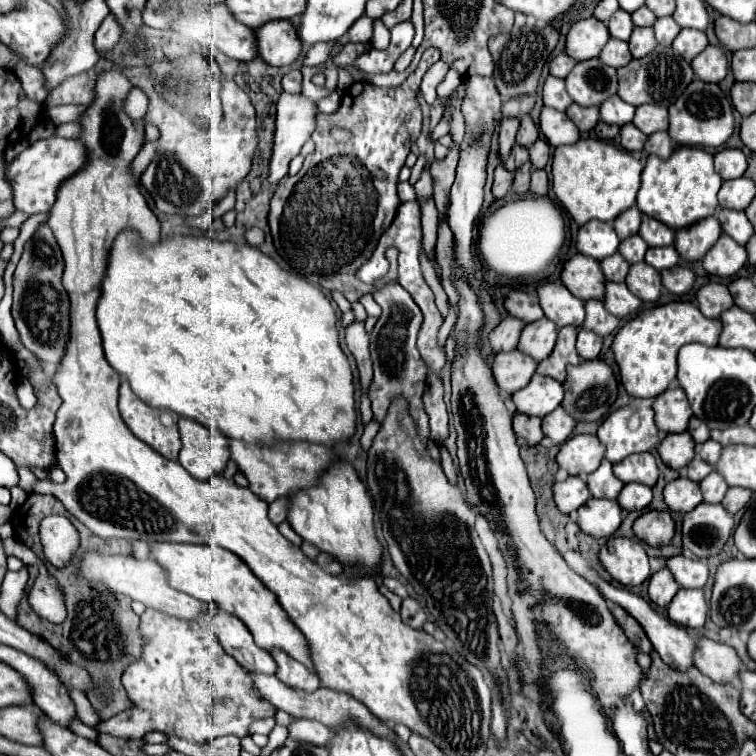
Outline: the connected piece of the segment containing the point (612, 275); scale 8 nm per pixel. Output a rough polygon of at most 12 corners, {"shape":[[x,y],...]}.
{"shape":[[614,253],[600,261],[608,281],[622,283],[630,263]]}

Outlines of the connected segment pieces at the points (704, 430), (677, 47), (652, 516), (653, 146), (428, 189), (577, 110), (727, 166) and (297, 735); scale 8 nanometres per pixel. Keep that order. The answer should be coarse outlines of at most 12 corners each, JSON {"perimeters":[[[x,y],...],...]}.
{"perimeters":[[[698,417],[690,419],[688,431],[696,443],[710,439],[710,429]],[[682,29],[672,49],[692,61],[708,47],[698,29]],[[646,511],[634,535],[652,547],[668,545],[676,523],[668,511]],[[666,131],[648,137],[644,151],[666,159],[674,143]],[[422,173],[414,185],[416,195],[432,195],[432,177]],[[572,103],[566,115],[580,131],[590,131],[600,121],[598,107]],[[722,149],[714,167],[722,179],[738,179],[746,171],[740,149]],[[294,717],[288,737],[320,747],[330,729],[320,721]]]}

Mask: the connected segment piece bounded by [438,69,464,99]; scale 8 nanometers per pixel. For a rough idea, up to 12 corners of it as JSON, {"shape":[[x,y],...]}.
{"shape":[[449,69],[438,85],[438,97],[446,99],[462,81],[462,75]]}

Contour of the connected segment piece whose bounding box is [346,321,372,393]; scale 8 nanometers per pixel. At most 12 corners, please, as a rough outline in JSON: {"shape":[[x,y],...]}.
{"shape":[[364,323],[346,329],[346,345],[356,359],[362,393],[370,391],[372,359]]}

